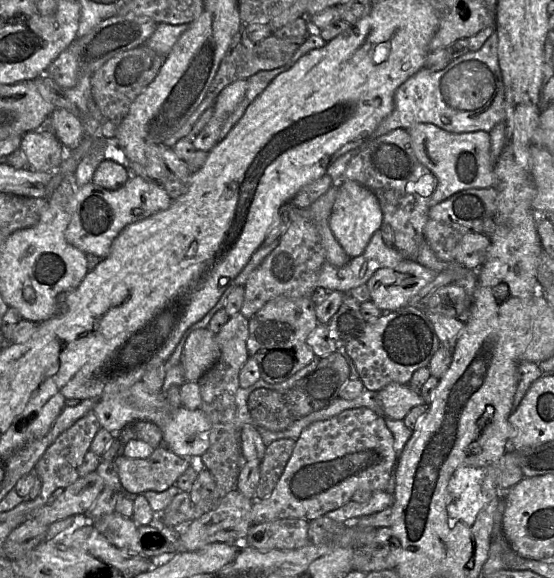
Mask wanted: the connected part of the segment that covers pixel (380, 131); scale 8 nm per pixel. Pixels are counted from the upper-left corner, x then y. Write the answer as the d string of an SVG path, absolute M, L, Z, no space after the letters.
M495 24L494 32L490 35L490 37L486 40L486 42L483 44L483 46L480 49L476 51L468 51L462 56L451 60L445 68L439 71L431 71L431 70L422 68L421 70L416 72L414 75L409 77L402 85L400 85L397 88L395 95L394 95L394 108L392 112L377 126L375 131L372 133L371 138L382 136L395 129L403 128L403 129L408 130L412 126L419 124L419 123L431 123L451 133L469 133L469 132L476 132L476 131L490 132L498 123L505 122L505 119L506 119L505 87L504 87L502 71L499 65L498 43L499 43L499 38L498 38L498 32L496 31L496 24Z

